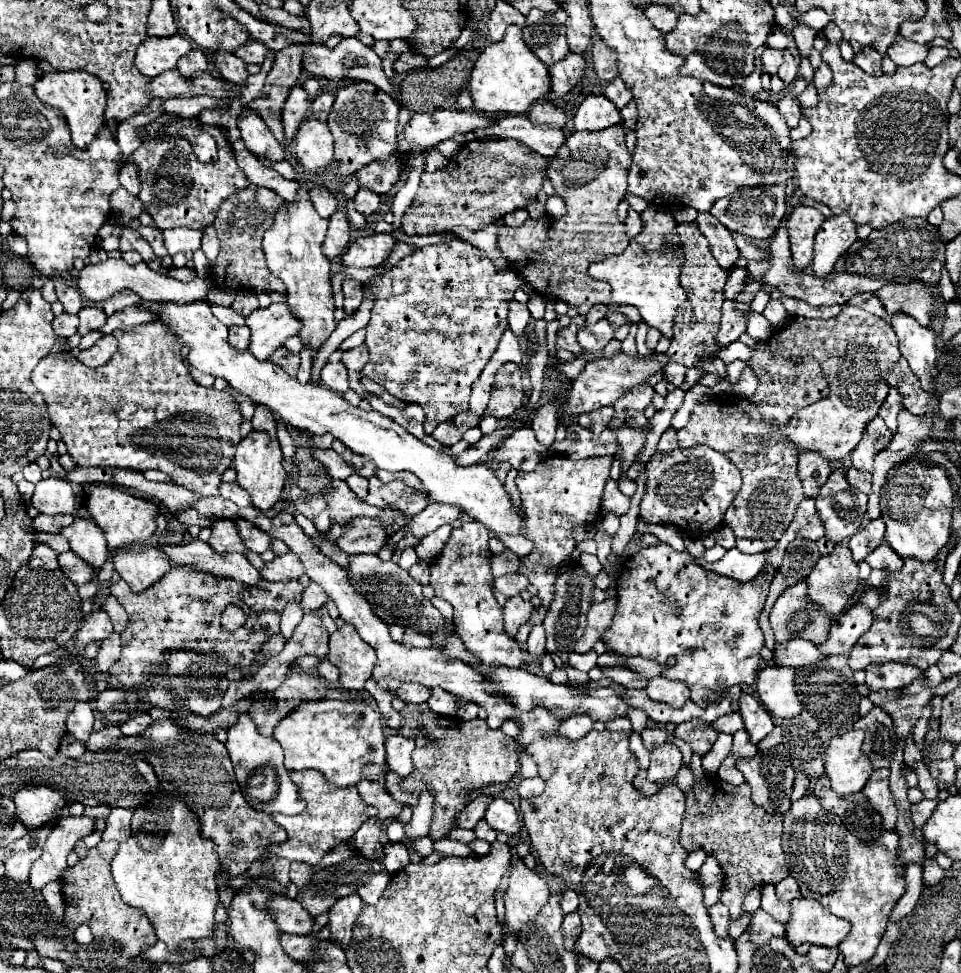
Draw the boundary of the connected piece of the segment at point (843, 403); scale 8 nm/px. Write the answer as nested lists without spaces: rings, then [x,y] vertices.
[[[842,306],[842,312],[830,320],[792,318],[786,326],[772,334],[768,340],[768,350],[784,358],[812,356],[824,370],[824,378],[830,386],[830,392],[824,400],[818,400],[816,404],[802,408],[792,416],[784,436],[790,438],[800,452],[818,450],[828,460],[838,460],[850,454],[862,440],[868,420],[878,416],[880,404],[888,396],[888,384],[884,384],[884,376],[888,374],[888,368],[900,360],[898,340],[892,326],[876,314]]]

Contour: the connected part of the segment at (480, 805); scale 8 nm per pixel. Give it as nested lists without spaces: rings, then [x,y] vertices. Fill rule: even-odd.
[[[480,796],[480,798],[476,798],[474,802],[470,802],[470,804],[458,814],[456,826],[458,826],[458,828],[474,828],[476,822],[484,816],[484,810],[486,810],[486,806],[488,806],[490,800],[492,800],[490,796]]]

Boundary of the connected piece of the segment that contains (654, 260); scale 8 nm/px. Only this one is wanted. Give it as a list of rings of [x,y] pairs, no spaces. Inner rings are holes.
[[[642,230],[638,236],[634,236],[628,244],[628,248],[618,254],[610,256],[602,262],[592,262],[588,268],[588,274],[594,280],[608,282],[612,286],[612,300],[620,304],[630,304],[640,310],[642,320],[648,326],[658,328],[664,336],[672,338],[672,326],[674,316],[678,312],[678,306],[686,300],[686,292],[680,286],[680,258],[676,252],[672,252],[676,246],[676,234],[672,232],[650,232]]]

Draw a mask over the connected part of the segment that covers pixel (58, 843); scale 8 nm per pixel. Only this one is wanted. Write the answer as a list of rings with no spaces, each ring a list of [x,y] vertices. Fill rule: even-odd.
[[[62,816],[46,838],[42,856],[30,868],[32,888],[42,890],[46,884],[60,880],[66,870],[66,858],[74,850],[76,840],[94,832],[94,818],[88,816]]]

